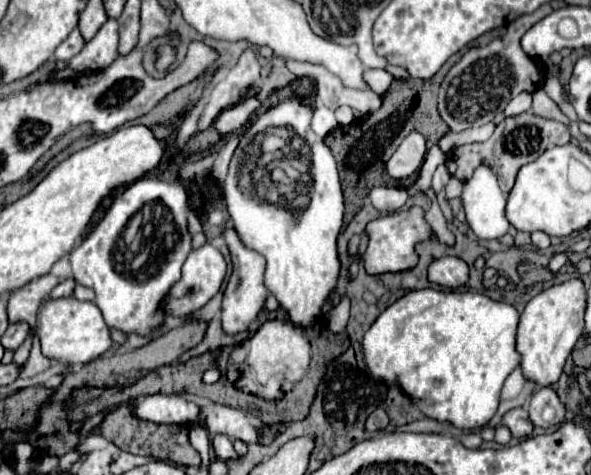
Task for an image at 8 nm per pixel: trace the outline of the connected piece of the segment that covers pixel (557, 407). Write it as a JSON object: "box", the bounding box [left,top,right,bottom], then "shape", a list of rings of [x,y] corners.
{"box":[530,387,566,429],"shape":[[[538,387],[530,399],[530,419],[536,427],[548,429],[566,419],[566,405],[560,401],[552,387]]]}

